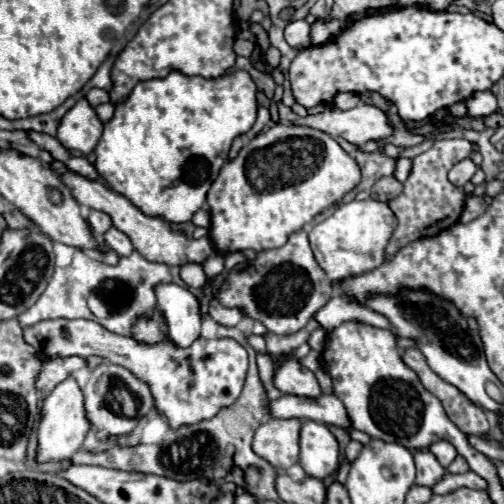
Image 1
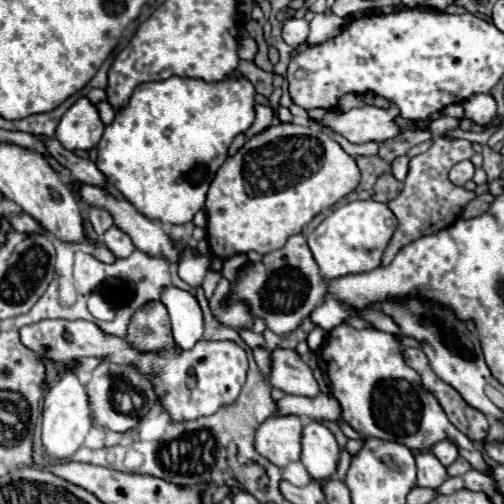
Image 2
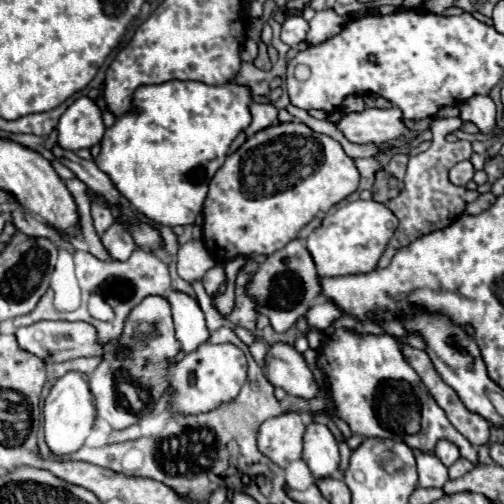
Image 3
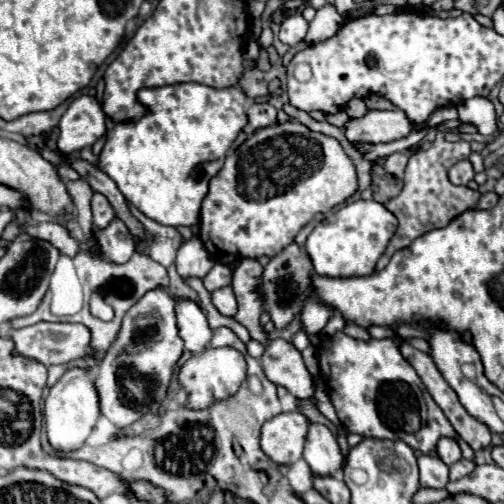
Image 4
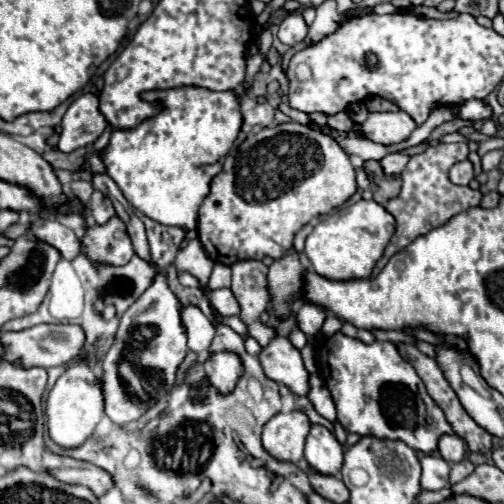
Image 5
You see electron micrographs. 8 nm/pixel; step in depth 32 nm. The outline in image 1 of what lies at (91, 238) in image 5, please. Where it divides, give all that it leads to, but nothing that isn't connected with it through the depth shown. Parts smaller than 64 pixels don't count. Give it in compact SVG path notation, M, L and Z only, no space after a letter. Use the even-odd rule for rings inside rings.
M110 228L110 230L104 234L104 242L106 242L106 246L108 246L110 250L118 252L120 256L130 256L130 252L134 250L130 238L128 238L124 232L120 232L118 228Z

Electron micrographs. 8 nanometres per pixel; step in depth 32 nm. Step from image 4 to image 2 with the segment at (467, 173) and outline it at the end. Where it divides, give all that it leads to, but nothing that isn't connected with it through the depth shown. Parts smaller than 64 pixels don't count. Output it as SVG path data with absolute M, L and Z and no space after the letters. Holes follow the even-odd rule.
M462 160L450 170L450 182L456 184L456 186L464 186L468 180L472 180L474 170L476 168L474 168L474 164L470 160Z

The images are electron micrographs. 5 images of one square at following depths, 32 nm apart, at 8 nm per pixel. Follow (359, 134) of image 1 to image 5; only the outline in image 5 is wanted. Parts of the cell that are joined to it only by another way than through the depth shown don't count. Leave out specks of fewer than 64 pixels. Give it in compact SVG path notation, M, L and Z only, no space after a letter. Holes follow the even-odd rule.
M398 110L398 112L370 112L368 118L358 126L362 138L380 144L394 144L406 140L416 128L416 122L406 112Z

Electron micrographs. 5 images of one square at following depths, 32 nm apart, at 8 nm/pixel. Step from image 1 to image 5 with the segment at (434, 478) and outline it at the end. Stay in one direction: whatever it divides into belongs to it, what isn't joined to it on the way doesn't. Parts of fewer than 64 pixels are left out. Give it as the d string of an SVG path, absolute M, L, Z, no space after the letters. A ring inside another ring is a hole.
M434 454L420 456L420 466L422 466L420 484L424 490L440 490L448 486L450 466L440 456L434 456Z

